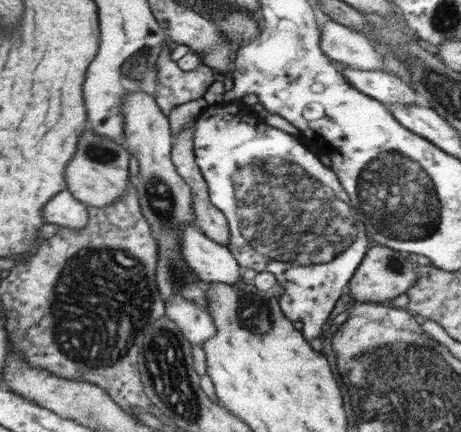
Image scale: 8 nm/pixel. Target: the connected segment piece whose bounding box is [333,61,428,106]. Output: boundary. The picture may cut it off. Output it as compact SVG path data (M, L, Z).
M333 61L333 64L339 66L341 73L356 90L385 105L397 105L398 103L401 105L428 105L410 84L405 83L395 74L385 70L355 69L336 61Z

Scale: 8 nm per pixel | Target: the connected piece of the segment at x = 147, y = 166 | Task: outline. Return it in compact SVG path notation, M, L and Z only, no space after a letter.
M146 91L130 93L123 98L121 104L121 115L125 124L125 131L121 144L129 152L129 156L134 156L138 160L138 175L134 178L135 188L137 190L138 202L140 203L142 214L151 226L151 235L156 240L158 250L158 263L156 264L156 282L159 288L161 298L164 301L170 300L174 295L182 295L184 300L190 300L198 304L202 310L209 310L210 300L206 299L206 293L209 289L209 283L200 282L200 279L190 271L184 257L180 255L182 250L182 232L186 225L193 225L194 213L192 208L191 190L186 181L177 173L174 163L171 161L171 150L173 147L172 130L168 123L168 117L161 111L157 105L155 97Z

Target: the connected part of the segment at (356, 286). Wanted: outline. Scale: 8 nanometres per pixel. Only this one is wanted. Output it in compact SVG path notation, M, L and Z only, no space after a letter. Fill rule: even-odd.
M374 246L368 250L366 258L358 266L354 277L349 282L347 292L356 303L392 302L397 296L414 286L418 278L418 273L410 264L408 256L402 256L402 252L390 250L386 246Z

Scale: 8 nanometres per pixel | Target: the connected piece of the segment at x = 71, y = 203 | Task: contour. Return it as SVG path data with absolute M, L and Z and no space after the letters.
M67 189L50 198L42 207L41 215L43 221L48 224L71 229L81 229L88 222L87 205L76 200Z

